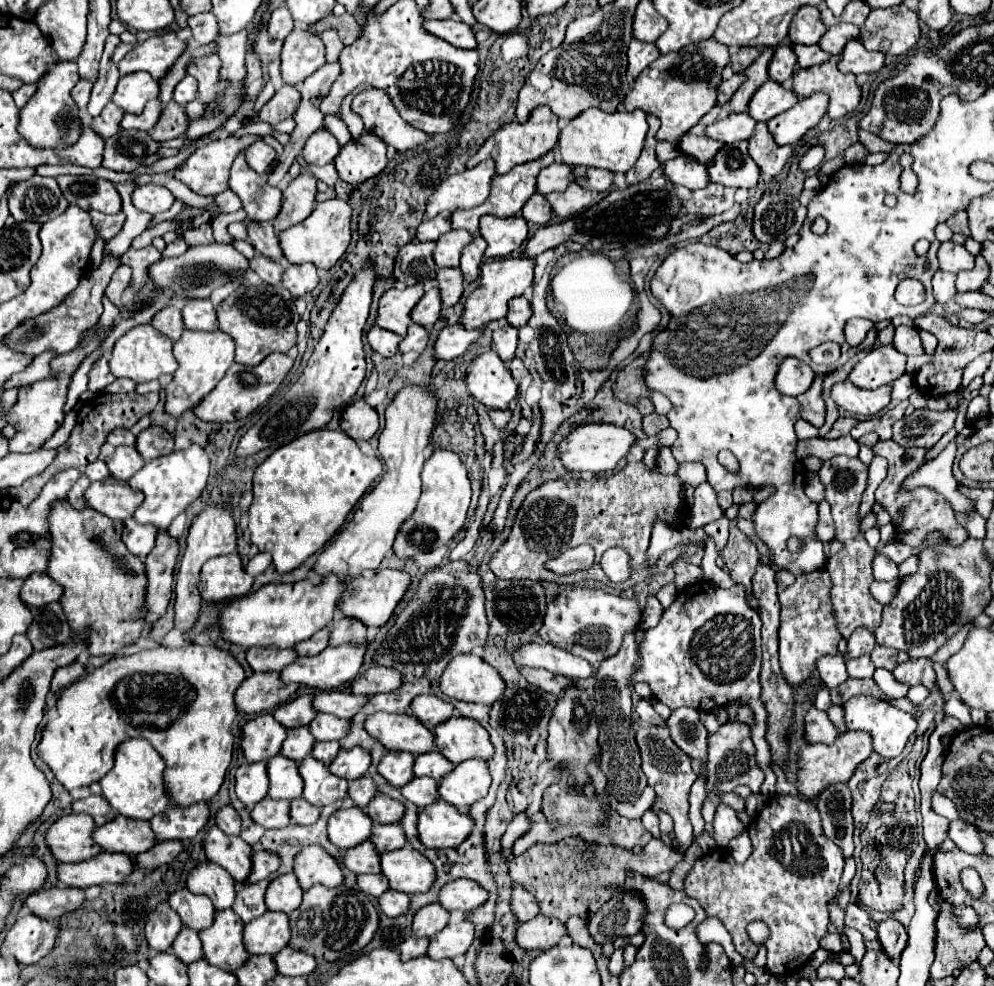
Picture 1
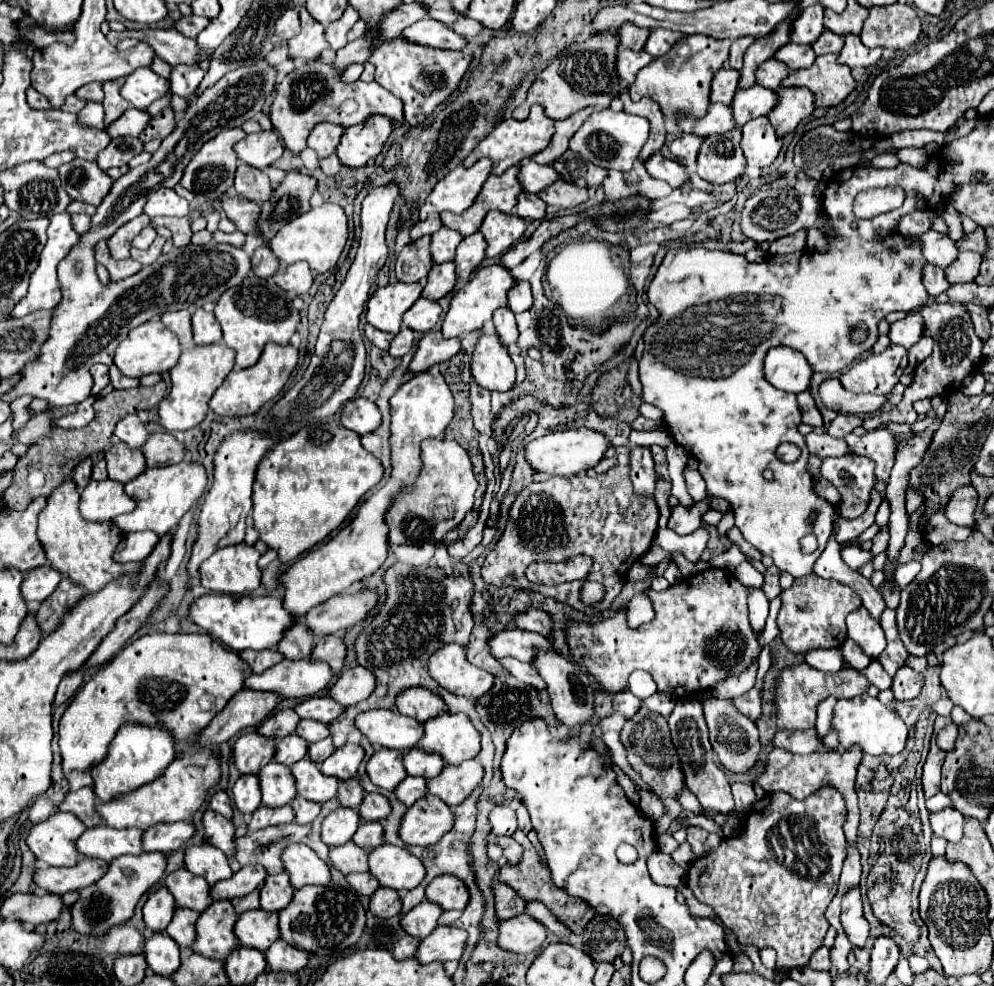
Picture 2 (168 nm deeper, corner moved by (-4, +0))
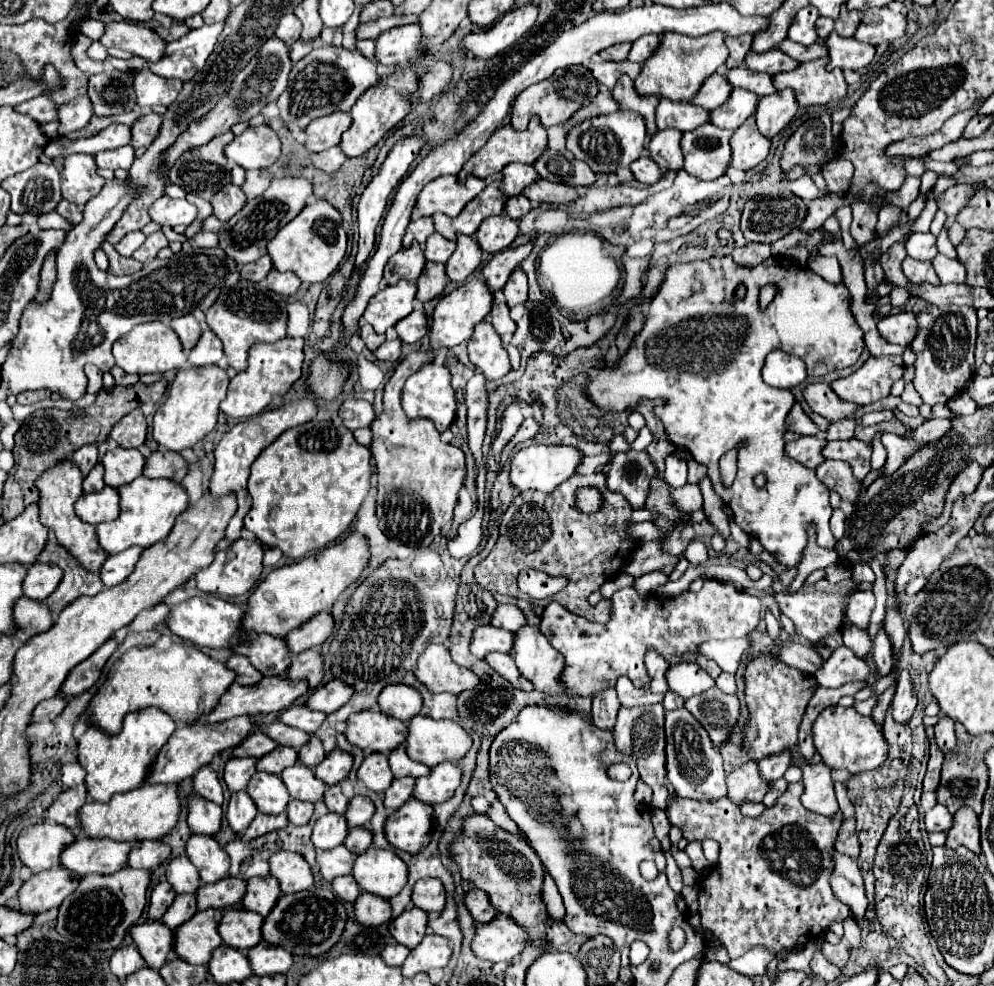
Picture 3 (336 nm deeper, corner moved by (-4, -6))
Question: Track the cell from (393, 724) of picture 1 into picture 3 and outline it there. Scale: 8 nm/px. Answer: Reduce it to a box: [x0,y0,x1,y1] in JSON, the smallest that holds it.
[345,711,407,753]

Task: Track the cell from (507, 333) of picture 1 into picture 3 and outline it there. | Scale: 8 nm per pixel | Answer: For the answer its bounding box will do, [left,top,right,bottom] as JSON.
[487,303,515,335]

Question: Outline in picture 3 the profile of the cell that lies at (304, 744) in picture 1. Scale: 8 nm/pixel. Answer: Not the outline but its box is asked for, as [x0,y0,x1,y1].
[257,747,297,775]

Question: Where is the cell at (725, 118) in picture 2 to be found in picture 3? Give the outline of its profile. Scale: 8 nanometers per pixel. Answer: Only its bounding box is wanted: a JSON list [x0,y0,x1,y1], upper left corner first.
[655,97,709,131]

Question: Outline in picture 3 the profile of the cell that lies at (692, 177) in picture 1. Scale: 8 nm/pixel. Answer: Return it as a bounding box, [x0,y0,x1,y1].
[629,155,661,185]

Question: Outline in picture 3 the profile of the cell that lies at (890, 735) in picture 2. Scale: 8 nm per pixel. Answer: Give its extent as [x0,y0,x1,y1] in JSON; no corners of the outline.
[811,705,887,775]

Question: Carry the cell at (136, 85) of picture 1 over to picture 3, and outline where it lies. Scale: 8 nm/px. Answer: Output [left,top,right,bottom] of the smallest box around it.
[135,69,181,107]

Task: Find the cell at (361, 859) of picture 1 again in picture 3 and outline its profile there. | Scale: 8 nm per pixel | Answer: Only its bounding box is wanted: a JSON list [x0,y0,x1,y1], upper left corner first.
[317,845,353,881]

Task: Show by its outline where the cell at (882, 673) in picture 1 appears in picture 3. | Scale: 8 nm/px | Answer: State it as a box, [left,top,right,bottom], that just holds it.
[815,647,869,687]

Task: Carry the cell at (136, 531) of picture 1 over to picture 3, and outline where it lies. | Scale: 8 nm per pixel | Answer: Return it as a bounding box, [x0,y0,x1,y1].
[101,547,141,587]

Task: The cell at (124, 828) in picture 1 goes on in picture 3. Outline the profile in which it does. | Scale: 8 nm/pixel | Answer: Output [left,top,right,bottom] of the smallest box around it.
[61,839,131,875]

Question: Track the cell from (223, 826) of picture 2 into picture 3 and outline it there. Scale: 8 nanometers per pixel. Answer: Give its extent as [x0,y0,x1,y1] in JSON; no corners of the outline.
[187,795,221,835]

